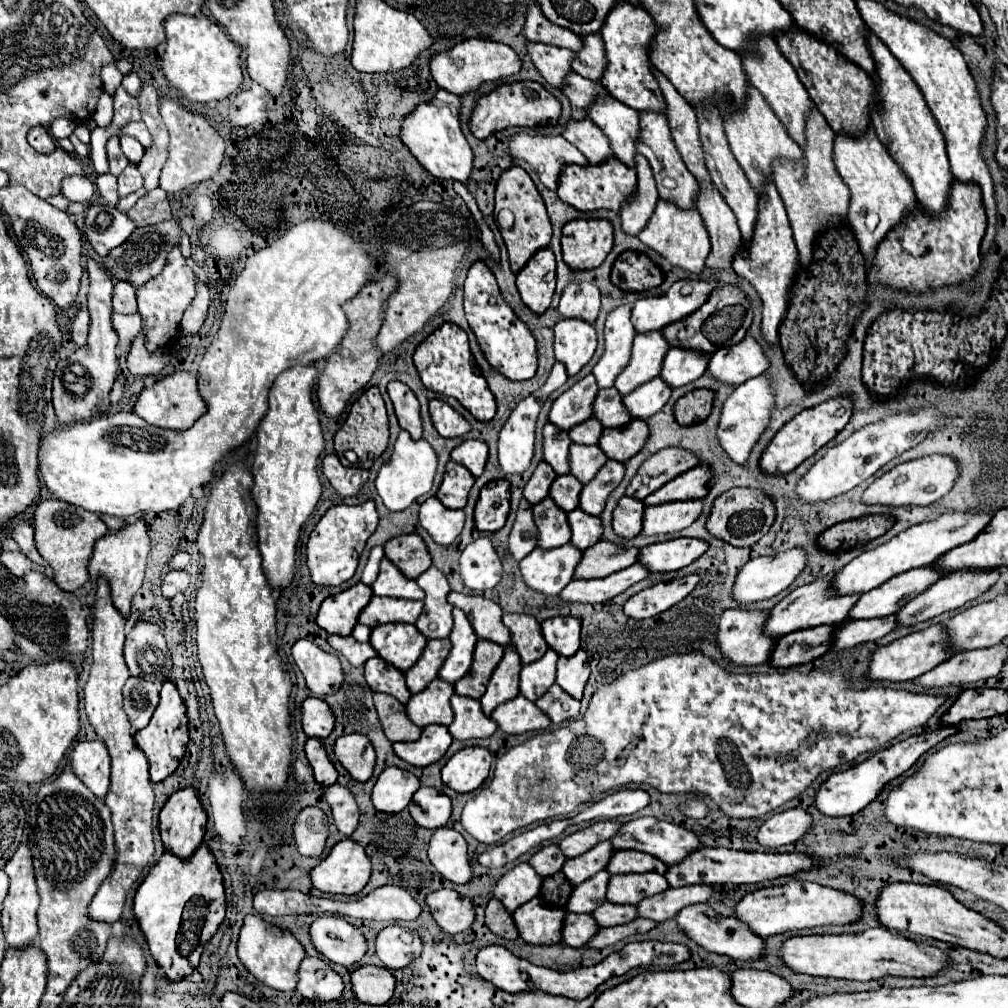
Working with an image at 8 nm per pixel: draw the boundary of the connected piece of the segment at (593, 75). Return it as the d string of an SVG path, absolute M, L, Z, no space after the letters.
M599 34L595 36L583 36L583 48L577 52L577 58L573 60L573 72L581 74L583 78L589 78L593 82L601 82L603 72L607 68L607 56L605 56L605 44Z

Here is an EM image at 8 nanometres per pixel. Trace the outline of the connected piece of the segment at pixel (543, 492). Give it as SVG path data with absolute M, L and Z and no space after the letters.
M539 462L539 466L535 468L531 480L529 480L529 482L525 484L525 488L523 488L523 498L525 498L529 504L541 502L543 498L547 498L553 480L555 480L553 468L549 468L547 462Z

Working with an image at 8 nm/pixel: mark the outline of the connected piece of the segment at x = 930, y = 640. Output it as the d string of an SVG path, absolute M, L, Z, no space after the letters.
M937 624L937 626L929 626L921 632L913 632L905 638L899 638L887 646L877 648L869 658L865 678L873 680L873 682L875 680L889 680L889 682L913 680L913 678L929 672L931 668L935 668L943 660L947 660L943 656L943 628L939 628L939 624Z

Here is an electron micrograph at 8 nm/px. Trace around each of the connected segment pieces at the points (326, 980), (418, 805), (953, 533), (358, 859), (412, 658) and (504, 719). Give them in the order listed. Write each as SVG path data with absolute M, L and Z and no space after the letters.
M305 958L297 970L297 988L305 998L337 1000L343 992L343 980L321 958Z
M421 786L413 794L409 812L419 826L435 830L435 828L441 828L447 824L447 820L451 816L451 800L449 800L449 796L441 794L435 788Z
M947 512L941 514L935 520L929 522L921 522L915 524L903 532L899 532L895 538L891 538L889 542L877 546L875 550L867 550L861 556L857 556L855 560L851 560L847 566L843 566L831 580L829 590L841 596L851 596L851 594L863 594L869 592L877 586L881 586L883 582L887 582L889 578L903 574L907 570L913 568L921 568L925 564L935 562L941 554L945 554L947 550L971 542L973 536L977 536L991 520L991 514L961 514L961 512Z
M353 840L337 842L329 856L311 870L311 884L331 894L357 894L369 882L371 862L361 844Z
M379 624L371 632L371 646L397 670L409 670L421 656L427 638L417 632L415 624Z
M517 696L515 700L509 700L507 704L501 704L499 708L495 708L491 718L505 734L525 734L525 732L547 730L551 724L549 718L523 696Z

